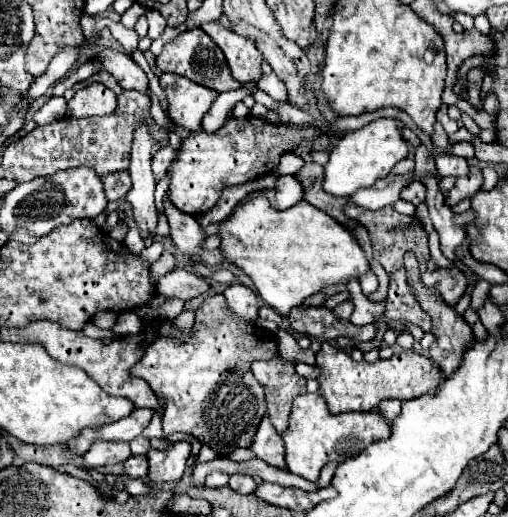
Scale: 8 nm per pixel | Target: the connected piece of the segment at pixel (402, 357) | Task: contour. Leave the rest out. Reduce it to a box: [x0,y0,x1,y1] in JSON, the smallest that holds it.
[317,343,439,413]

